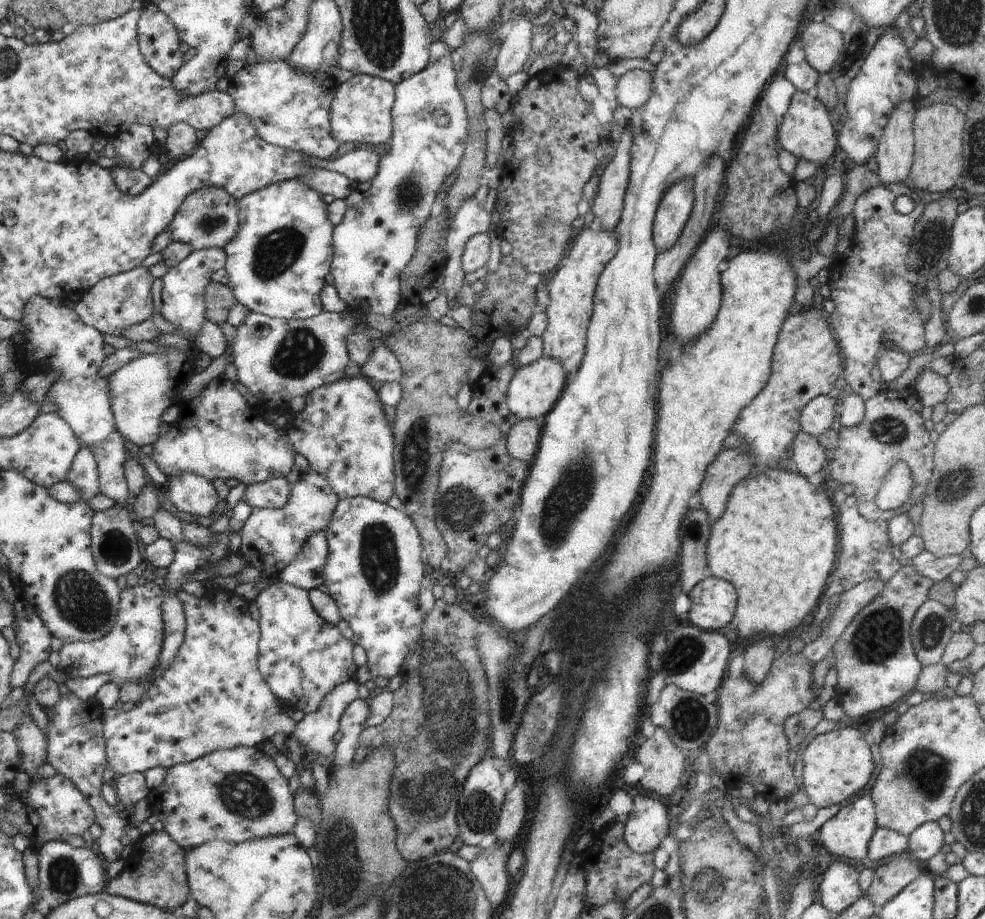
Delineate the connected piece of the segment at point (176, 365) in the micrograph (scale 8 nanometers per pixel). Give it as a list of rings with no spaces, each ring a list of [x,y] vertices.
[[[165,347],[163,354],[141,354],[137,359],[125,364],[110,376],[109,399],[111,409],[115,418],[116,428],[123,438],[139,447],[146,446],[146,444],[154,444],[158,440],[160,424],[163,422],[161,416],[171,404],[181,401],[181,392],[184,390],[189,379],[196,374],[195,360],[198,354],[200,352],[195,350],[183,352],[183,350],[173,347]]]

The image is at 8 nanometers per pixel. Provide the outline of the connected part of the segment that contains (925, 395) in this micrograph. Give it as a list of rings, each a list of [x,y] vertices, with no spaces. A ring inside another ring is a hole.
[[[928,367],[918,376],[912,388],[917,399],[928,408],[934,408],[940,402],[945,402],[950,392],[948,381]]]

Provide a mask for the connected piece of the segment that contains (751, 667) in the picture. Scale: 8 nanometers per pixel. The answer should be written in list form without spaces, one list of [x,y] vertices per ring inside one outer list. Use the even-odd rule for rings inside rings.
[[[765,637],[754,641],[745,649],[744,673],[751,681],[761,683],[776,658],[774,638]]]

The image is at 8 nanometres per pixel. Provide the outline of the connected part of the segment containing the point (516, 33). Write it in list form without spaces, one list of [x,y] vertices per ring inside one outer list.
[[[514,15],[510,33],[498,46],[494,69],[504,81],[508,80],[512,74],[523,70],[522,66],[532,53],[533,25],[531,20],[529,15]]]

